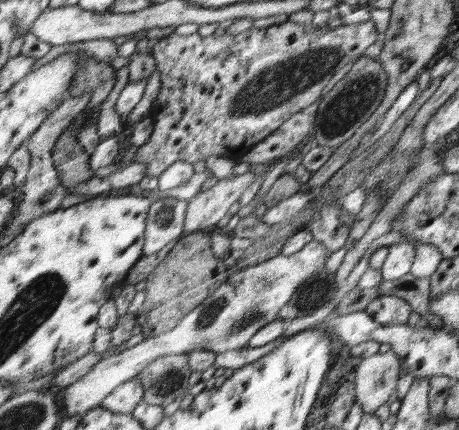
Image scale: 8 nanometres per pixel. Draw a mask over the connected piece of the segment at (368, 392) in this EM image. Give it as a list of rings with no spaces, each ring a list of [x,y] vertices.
[[[393,350],[362,359],[356,371],[356,401],[364,413],[375,412],[387,403],[400,376],[400,358]]]

